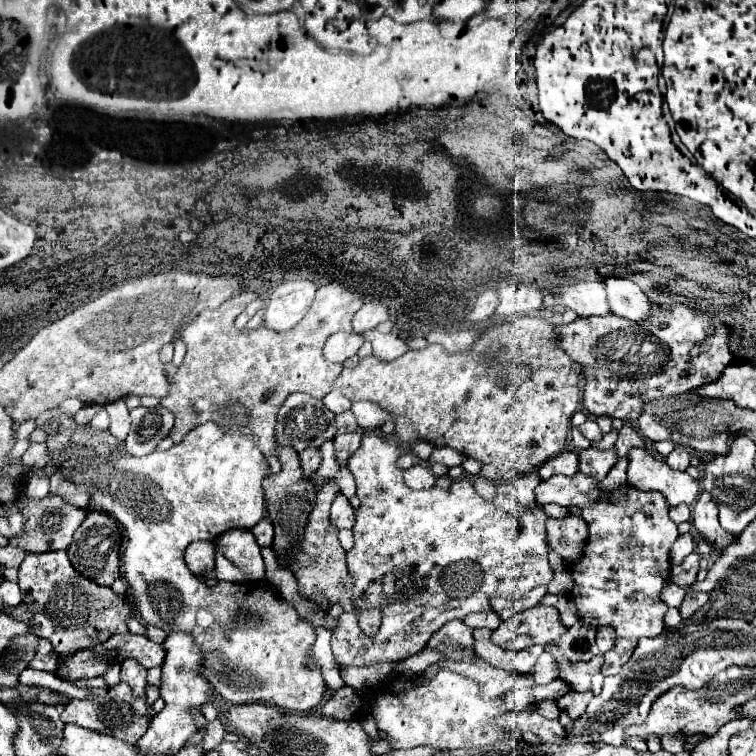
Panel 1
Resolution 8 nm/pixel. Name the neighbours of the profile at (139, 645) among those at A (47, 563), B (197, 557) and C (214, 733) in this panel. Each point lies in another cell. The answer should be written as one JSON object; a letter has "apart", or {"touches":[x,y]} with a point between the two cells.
{"A":{"touches":[94,645]},"B":"apart","C":"apart"}

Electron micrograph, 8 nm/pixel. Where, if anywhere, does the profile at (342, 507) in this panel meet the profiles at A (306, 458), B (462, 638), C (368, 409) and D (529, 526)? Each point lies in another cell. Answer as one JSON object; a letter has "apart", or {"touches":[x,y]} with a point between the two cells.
{"A":"apart","B":"apart","C":"apart","D":{"touches":[354,519]}}

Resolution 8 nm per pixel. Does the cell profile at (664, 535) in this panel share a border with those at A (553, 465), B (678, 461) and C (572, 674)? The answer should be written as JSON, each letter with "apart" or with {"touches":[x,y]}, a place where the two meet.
{"A":{"touches":[560,473]},"B":"apart","C":{"touches":[603,663]}}

